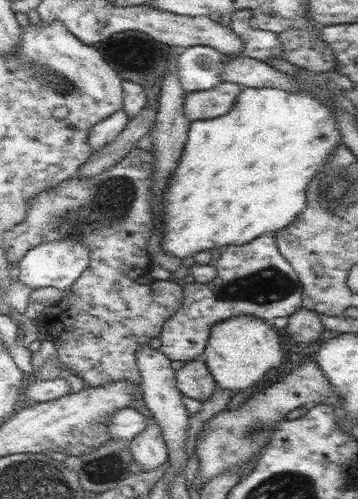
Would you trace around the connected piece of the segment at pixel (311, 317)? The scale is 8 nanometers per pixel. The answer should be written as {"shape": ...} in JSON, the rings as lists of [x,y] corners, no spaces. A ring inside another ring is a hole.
{"shape":[[[300,307],[288,317],[287,331],[296,342],[310,344],[325,330],[324,323],[316,311]]]}

